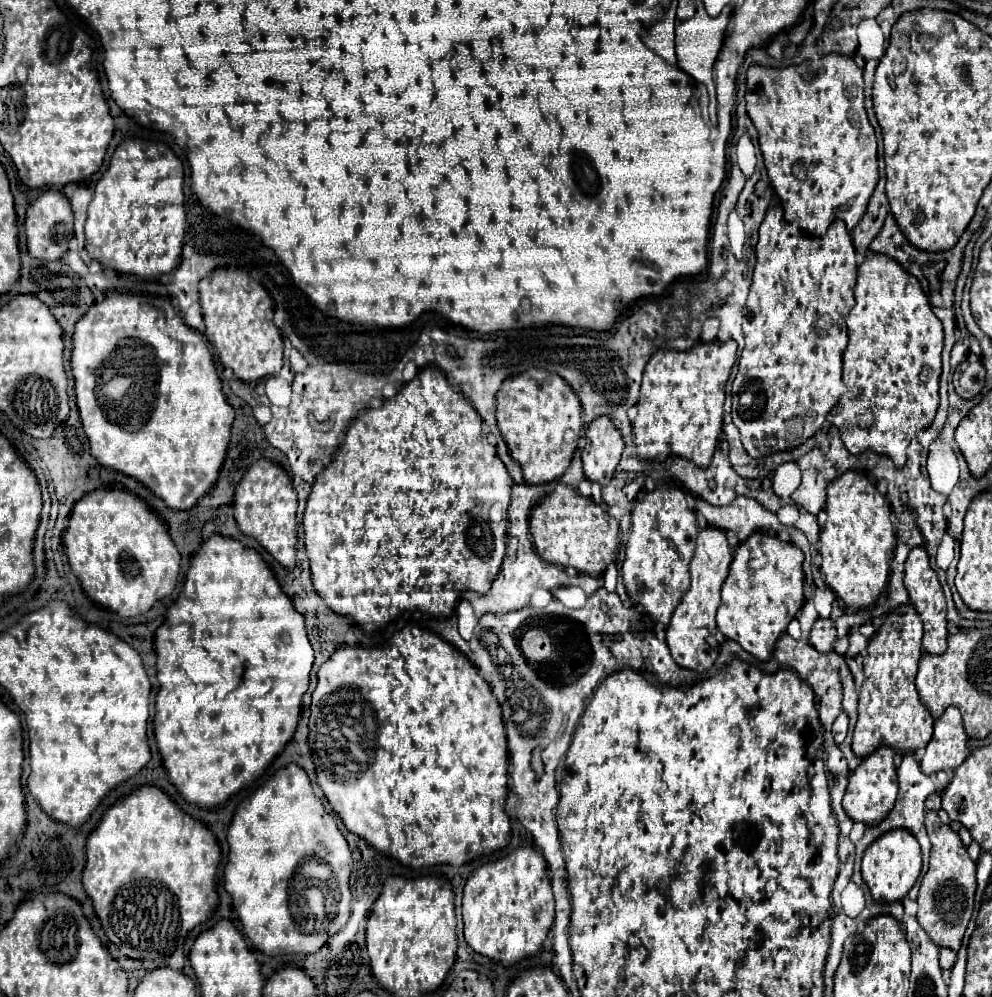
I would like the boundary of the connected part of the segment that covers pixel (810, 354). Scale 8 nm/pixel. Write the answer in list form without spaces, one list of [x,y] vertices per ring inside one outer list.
[[[778,204],[766,212],[764,222],[760,224],[756,258],[742,324],[746,344],[732,384],[732,422],[740,432],[748,456],[758,460],[804,444],[822,428],[830,408],[840,400],[844,392],[840,360],[848,344],[846,318],[854,304],[852,288],[856,284],[858,262],[850,232],[844,224],[836,222],[826,238],[804,236],[784,220]]]

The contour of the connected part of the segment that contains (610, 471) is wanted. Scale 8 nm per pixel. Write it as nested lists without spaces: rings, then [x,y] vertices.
[[[608,418],[594,420],[588,426],[586,444],[582,450],[584,476],[590,482],[598,482],[602,488],[608,486],[622,458],[622,450],[624,442],[614,422]]]

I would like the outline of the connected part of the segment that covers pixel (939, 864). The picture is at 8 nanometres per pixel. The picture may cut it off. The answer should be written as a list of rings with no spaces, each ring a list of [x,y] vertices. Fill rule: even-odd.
[[[936,812],[926,814],[926,830],[932,842],[932,856],[930,856],[930,870],[926,872],[918,892],[916,918],[936,946],[958,952],[962,946],[964,930],[968,926],[968,920],[974,908],[976,864],[970,860],[958,834],[952,832],[946,824],[942,824]]]

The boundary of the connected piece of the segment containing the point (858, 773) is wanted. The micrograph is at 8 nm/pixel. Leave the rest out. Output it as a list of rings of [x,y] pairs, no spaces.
[[[878,748],[876,752],[872,752],[872,756],[864,758],[854,772],[850,772],[848,792],[842,800],[842,808],[852,820],[862,822],[866,826],[878,826],[894,808],[896,796],[898,796],[898,780],[896,780],[894,752],[890,748]]]

